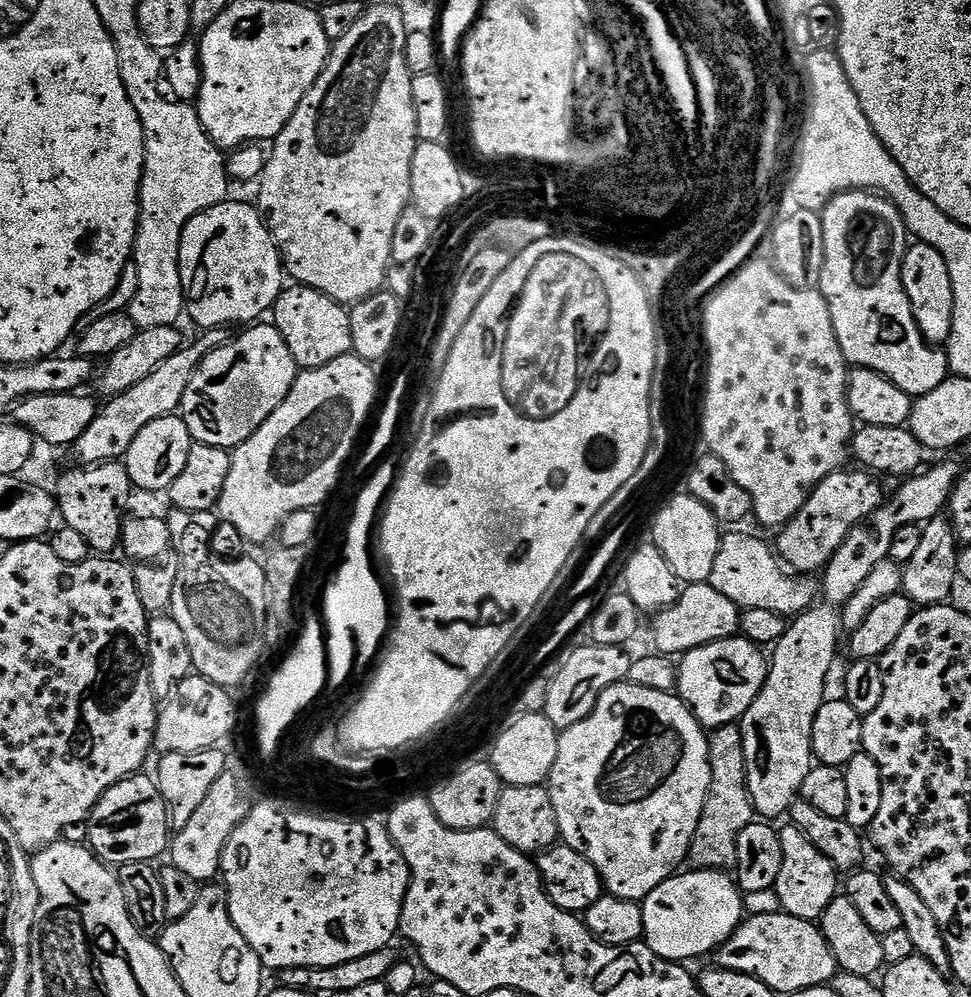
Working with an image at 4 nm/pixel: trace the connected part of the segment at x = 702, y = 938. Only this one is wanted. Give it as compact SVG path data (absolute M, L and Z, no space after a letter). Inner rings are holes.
M687 870L671 876L642 901L644 939L664 960L689 962L715 953L745 919L744 897L733 877L724 870Z

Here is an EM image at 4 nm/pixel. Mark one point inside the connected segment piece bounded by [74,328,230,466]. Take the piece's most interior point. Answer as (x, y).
(107, 439)

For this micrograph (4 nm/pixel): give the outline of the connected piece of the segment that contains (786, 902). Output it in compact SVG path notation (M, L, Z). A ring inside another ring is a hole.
M785 826L779 829L779 833L784 853L775 889L781 909L794 918L819 921L826 906L830 906L832 899L838 895L838 869L832 865L830 858L826 858L826 854L822 854L822 850L818 850L818 846L814 846L814 842L810 842L810 838L806 838L806 834L802 834L802 830Z

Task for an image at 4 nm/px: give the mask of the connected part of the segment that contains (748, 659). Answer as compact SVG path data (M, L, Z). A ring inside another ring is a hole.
M743 638L719 640L683 653L678 664L678 695L705 729L737 723L750 710L768 677L769 661L759 647Z

